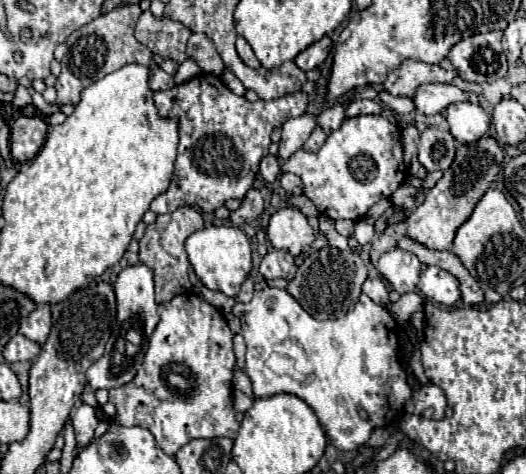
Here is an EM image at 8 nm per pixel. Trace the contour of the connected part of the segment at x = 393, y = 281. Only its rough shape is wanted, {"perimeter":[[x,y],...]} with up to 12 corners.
{"perimeter":[[401,248],[385,252],[377,270],[405,294],[417,288],[421,262]]}

